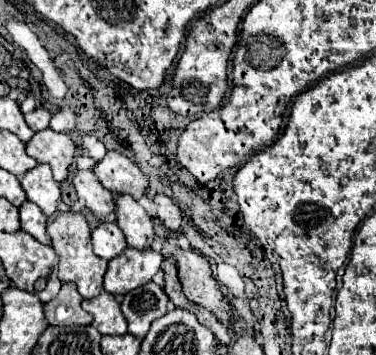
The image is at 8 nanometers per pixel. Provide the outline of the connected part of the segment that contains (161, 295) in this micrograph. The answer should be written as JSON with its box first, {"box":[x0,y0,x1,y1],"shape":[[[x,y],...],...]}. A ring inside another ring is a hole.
{"box":[122,281,168,339],"shape":[[[154,281],[142,285],[140,289],[134,289],[130,293],[126,293],[126,297],[122,297],[122,313],[128,321],[128,331],[138,337],[144,339],[150,323],[162,315],[168,313],[168,295],[166,291],[156,285]]]}

